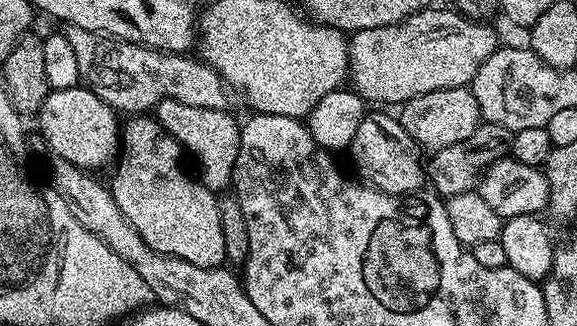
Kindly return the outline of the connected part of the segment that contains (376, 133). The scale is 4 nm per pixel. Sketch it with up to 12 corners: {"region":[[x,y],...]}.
{"region":[[366,114],[356,174],[376,191],[420,192],[427,167],[400,118]]}

